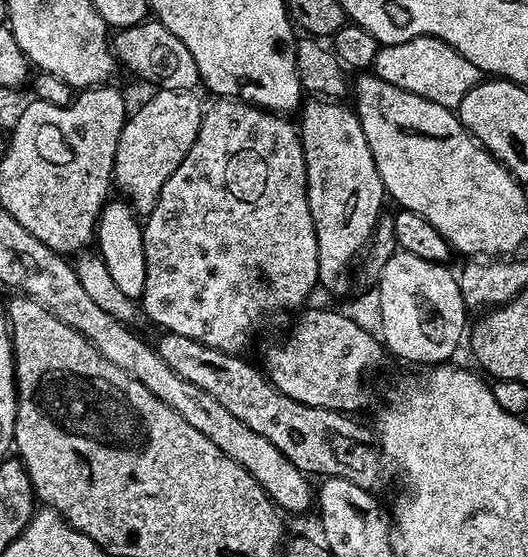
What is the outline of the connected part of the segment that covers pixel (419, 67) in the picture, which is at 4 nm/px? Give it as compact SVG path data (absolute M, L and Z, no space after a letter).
M429 35L402 41L402 45L381 46L376 54L374 74L390 87L402 89L405 95L426 97L428 103L437 103L446 109L459 108L462 97L482 82L482 72L470 65L462 53L446 45L446 41Z

